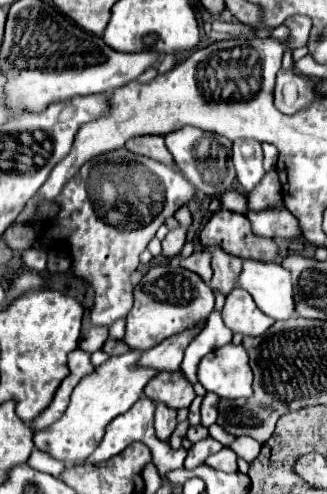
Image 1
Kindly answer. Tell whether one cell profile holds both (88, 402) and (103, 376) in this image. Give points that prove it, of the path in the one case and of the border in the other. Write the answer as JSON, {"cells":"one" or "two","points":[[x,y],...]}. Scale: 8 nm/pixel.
{"cells":"one","points":[[91,389]]}

